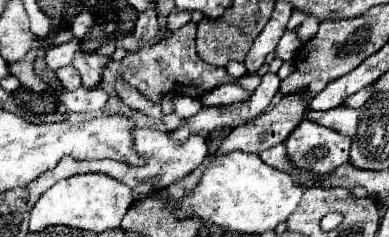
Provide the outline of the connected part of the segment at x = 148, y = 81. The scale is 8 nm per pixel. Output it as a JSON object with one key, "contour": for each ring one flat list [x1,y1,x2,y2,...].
{"contour":[[192,22,186,24,184,28,178,28,176,32,170,34,170,38,160,40,158,44,152,46,142,46,140,50,128,54,124,60,118,62,110,62,102,74,102,82,100,86,108,92,108,96,116,96,118,92,112,90,114,82,118,78,124,78,132,88,136,88,144,98,152,100,152,102,160,102,162,96,170,94,170,96,190,96,190,98,202,98,204,94,212,92,216,86,234,82,240,84,242,88,254,92,256,86,260,84,262,76,260,74,244,74,242,78,232,78,226,68,218,68,212,64,206,64,198,54,196,54,196,46,194,46,194,30,196,28,188,28,194,26]]}

